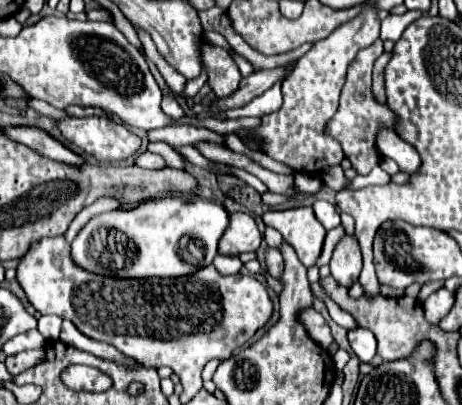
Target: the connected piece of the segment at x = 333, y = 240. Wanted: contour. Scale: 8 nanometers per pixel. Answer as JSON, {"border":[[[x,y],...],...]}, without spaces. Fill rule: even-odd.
{"border":[[[340,225],[340,227],[336,227],[336,229],[332,229],[332,231],[328,231],[326,241],[324,241],[324,249],[322,249],[322,255],[320,255],[320,261],[318,261],[318,267],[322,267],[322,265],[328,265],[328,263],[330,263],[332,251],[334,251],[336,243],[338,243],[342,237],[344,237],[344,227],[342,227],[342,225]]]}

